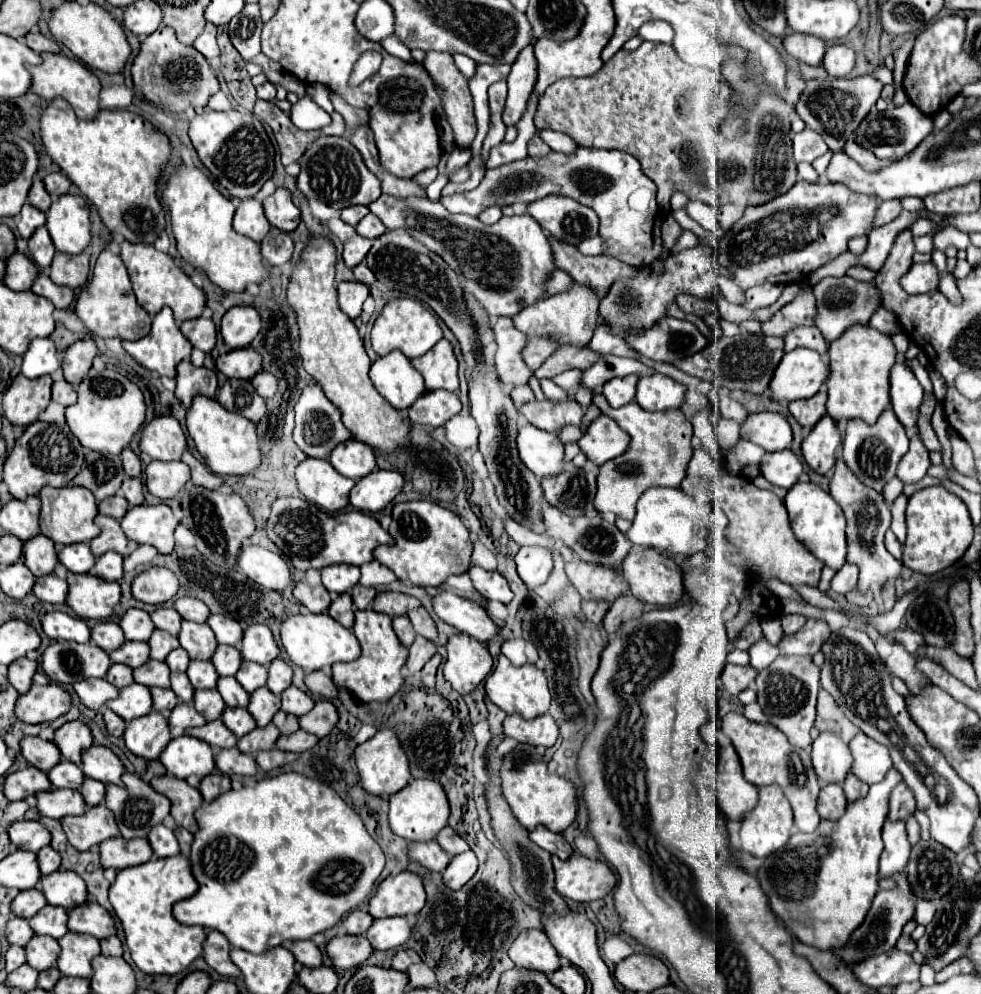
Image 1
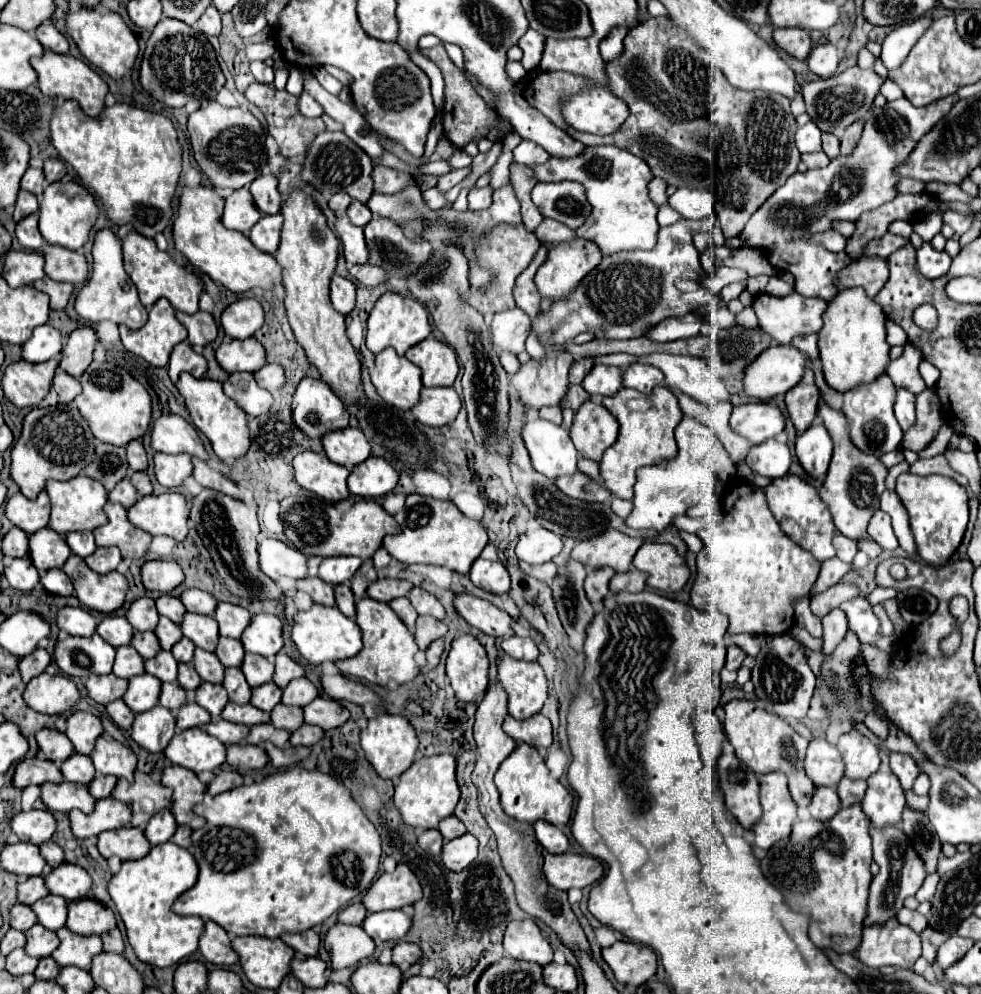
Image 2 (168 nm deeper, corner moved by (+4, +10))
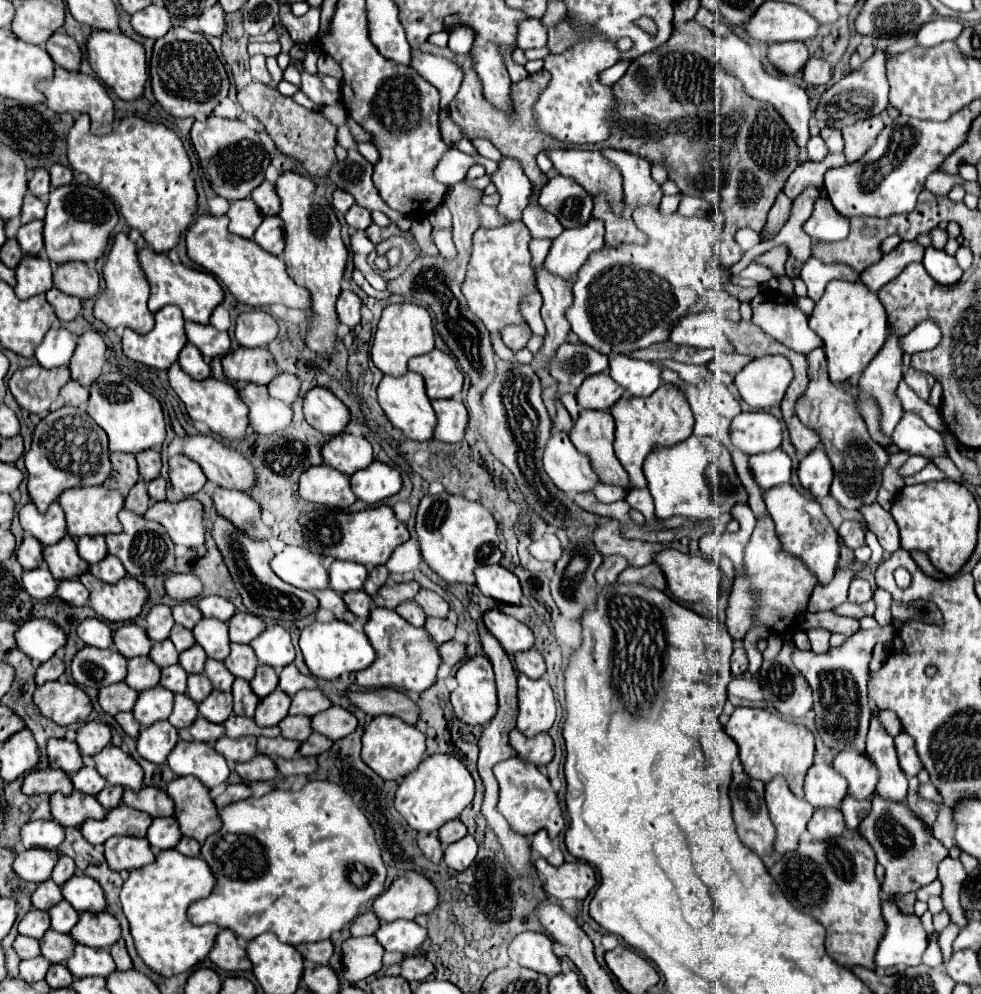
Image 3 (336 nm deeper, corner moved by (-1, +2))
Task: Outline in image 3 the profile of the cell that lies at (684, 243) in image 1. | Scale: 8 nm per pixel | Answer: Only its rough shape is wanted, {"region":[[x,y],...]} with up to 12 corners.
{"region":[[683,194],[663,196],[659,204],[665,214],[675,212]]}

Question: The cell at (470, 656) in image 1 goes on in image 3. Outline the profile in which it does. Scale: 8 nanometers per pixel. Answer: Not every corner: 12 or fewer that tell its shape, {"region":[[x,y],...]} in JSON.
{"region":[[469,658],[455,674],[455,716],[487,726],[497,712],[491,662]]}

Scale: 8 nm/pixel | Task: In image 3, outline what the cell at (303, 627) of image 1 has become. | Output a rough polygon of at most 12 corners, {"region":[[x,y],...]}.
{"region":[[333,620],[301,632],[311,674],[335,680],[365,670],[375,650],[363,632]]}

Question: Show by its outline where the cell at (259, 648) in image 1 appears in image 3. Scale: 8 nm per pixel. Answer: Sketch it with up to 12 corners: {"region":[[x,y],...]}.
{"region":[[269,626],[251,642],[259,664],[281,672],[295,658],[291,636]]}

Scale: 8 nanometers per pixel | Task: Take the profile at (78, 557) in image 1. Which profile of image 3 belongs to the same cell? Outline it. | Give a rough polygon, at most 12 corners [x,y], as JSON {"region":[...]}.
{"region":[[105,536],[77,540],[79,556],[95,564],[107,556]]}

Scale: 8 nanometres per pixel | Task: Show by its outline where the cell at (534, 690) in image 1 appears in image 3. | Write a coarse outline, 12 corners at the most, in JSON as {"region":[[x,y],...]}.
{"region":[[519,674],[517,730],[529,738],[555,720],[545,678]]}

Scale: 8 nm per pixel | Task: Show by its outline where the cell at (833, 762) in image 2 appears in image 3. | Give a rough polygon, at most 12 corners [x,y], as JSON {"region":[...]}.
{"region":[[815,762],[805,776],[813,808],[839,808],[847,780],[831,764]]}

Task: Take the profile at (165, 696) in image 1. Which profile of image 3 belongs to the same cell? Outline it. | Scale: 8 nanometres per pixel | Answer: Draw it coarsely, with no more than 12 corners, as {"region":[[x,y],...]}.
{"region":[[175,694],[169,722],[177,730],[191,726],[197,704],[187,694]]}

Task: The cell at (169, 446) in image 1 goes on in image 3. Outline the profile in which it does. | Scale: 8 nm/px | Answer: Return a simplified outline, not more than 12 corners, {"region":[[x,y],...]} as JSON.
{"region":[[213,436],[183,438],[207,480],[249,492],[251,462]]}

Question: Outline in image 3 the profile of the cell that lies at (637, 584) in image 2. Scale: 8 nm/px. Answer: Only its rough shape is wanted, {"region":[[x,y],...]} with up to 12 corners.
{"region":[[655,562],[643,568],[627,568],[621,584],[639,582],[667,590],[663,570]]}

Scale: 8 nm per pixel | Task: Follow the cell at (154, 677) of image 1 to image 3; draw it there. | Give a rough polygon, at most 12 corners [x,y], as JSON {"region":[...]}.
{"region":[[179,664],[161,670],[161,686],[175,694],[187,690]]}

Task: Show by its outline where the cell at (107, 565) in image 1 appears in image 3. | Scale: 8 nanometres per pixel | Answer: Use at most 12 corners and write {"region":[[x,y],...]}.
{"region":[[107,556],[91,564],[95,578],[117,584],[127,572],[119,558]]}

